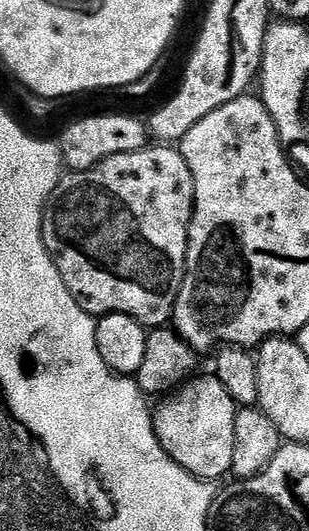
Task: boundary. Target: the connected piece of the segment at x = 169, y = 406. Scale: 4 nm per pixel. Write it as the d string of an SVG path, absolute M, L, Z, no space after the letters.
M214 374L204 379L192 378L182 387L170 392L163 403L153 411L155 432L160 445L181 469L195 475L200 481L219 481L222 475L231 475L233 465L233 421L237 404L229 397L229 389L221 385Z

